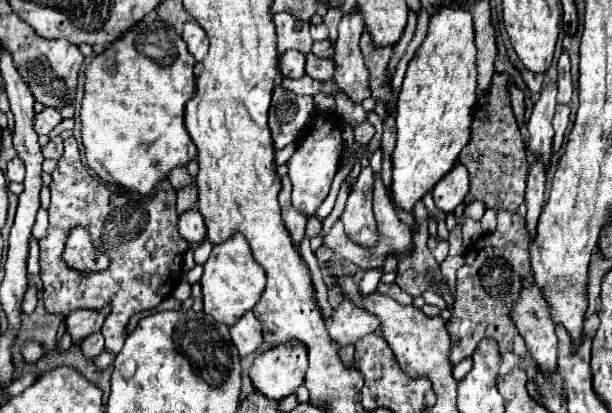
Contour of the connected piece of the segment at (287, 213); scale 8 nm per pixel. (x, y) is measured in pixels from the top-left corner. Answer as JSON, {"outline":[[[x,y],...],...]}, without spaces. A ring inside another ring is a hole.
{"outline":[[[288,176],[282,178],[282,192],[280,192],[280,208],[282,208],[282,218],[284,222],[288,224],[288,230],[294,238],[294,242],[298,244],[306,232],[306,222],[308,222],[308,216],[294,210],[292,202],[290,202],[290,192],[292,192],[292,182]]]}

